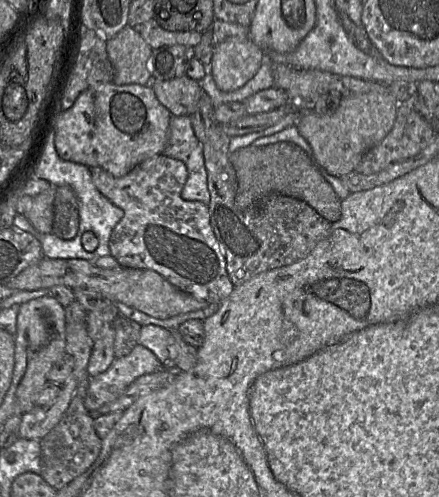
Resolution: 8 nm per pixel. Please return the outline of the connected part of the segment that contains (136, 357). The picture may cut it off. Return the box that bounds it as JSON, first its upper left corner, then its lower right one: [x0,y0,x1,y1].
[84,344,161,413]

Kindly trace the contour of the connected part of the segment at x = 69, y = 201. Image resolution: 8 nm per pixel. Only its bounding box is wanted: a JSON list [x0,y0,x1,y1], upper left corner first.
[52,186,79,240]

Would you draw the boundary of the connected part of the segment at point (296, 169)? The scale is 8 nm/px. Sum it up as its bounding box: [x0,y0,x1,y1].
[229,141,342,224]

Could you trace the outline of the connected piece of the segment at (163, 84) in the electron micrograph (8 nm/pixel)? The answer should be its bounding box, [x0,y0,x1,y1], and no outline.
[150,74,203,116]

